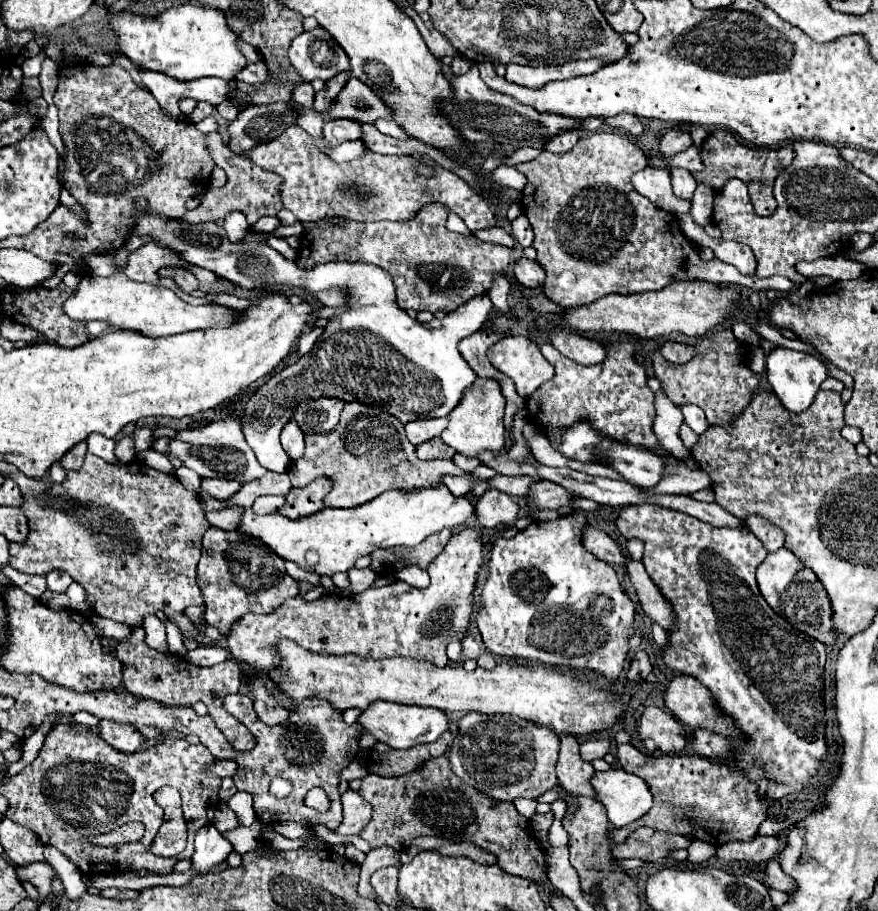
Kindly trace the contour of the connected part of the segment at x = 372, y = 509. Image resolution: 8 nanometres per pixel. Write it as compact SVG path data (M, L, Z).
M434 485L412 491L386 491L380 497L352 509L322 509L306 519L288 519L280 513L256 515L252 509L244 509L236 531L246 537L264 541L278 557L294 561L304 571L316 575L334 575L354 567L358 557L370 555L380 547L418 545L428 535L442 531L444 527L460 527L474 515L474 505L468 497L454 497L448 487Z

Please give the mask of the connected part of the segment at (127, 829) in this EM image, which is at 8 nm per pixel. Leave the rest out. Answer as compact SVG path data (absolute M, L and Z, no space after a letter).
M126 823L110 833L104 835L94 835L94 837L84 837L84 841L92 843L92 845L118 845L118 843L132 843L132 841L140 841L144 835L144 823Z

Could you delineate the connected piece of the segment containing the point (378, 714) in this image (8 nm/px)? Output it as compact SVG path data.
M374 701L360 715L357 722L364 725L364 729L368 733L372 733L378 741L382 741L394 749L408 749L408 747L422 745L422 743L432 743L448 729L448 717L440 709L418 707L418 705L408 707L408 705L388 701Z

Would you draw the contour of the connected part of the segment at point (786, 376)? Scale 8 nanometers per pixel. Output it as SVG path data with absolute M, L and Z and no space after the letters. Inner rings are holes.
M774 347L766 359L765 371L768 382L778 399L782 401L782 405L792 413L800 413L800 411L808 409L814 395L820 389L820 383L828 377L824 363L808 353L792 351L786 347Z

